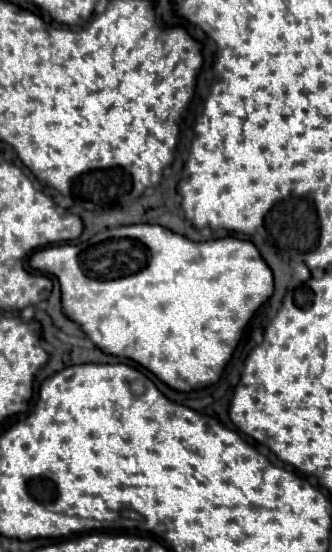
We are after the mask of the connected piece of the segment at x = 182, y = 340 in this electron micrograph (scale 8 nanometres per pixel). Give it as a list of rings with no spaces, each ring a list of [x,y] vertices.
[[[133,224],[133,226],[119,226],[119,228],[109,228],[101,234],[95,236],[95,244],[89,242],[81,242],[81,244],[61,244],[61,246],[47,246],[37,250],[31,260],[29,266],[37,272],[43,274],[51,274],[59,280],[61,286],[61,310],[63,314],[73,320],[75,324],[81,326],[81,330],[85,332],[85,336],[105,354],[111,356],[119,356],[119,358],[129,358],[137,364],[141,364],[143,368],[147,368],[149,372],[153,372],[161,382],[165,382],[169,388],[177,390],[177,392],[191,392],[203,386],[211,386],[221,378],[221,372],[225,368],[225,364],[229,362],[243,328],[247,326],[247,322],[251,320],[253,312],[273,294],[273,274],[269,270],[269,266],[265,264],[265,260],[261,260],[257,248],[249,242],[249,240],[239,240],[239,238],[223,238],[223,240],[213,240],[213,242],[191,242],[181,234],[173,234],[161,226],[155,224]]]

